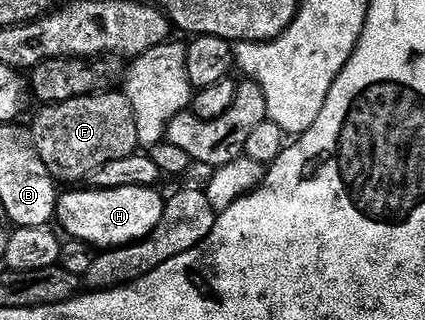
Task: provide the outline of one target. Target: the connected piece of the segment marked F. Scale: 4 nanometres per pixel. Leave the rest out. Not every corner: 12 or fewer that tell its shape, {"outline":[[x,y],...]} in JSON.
{"outline":[[118,90],[49,103],[30,124],[56,181],[140,150]]}

